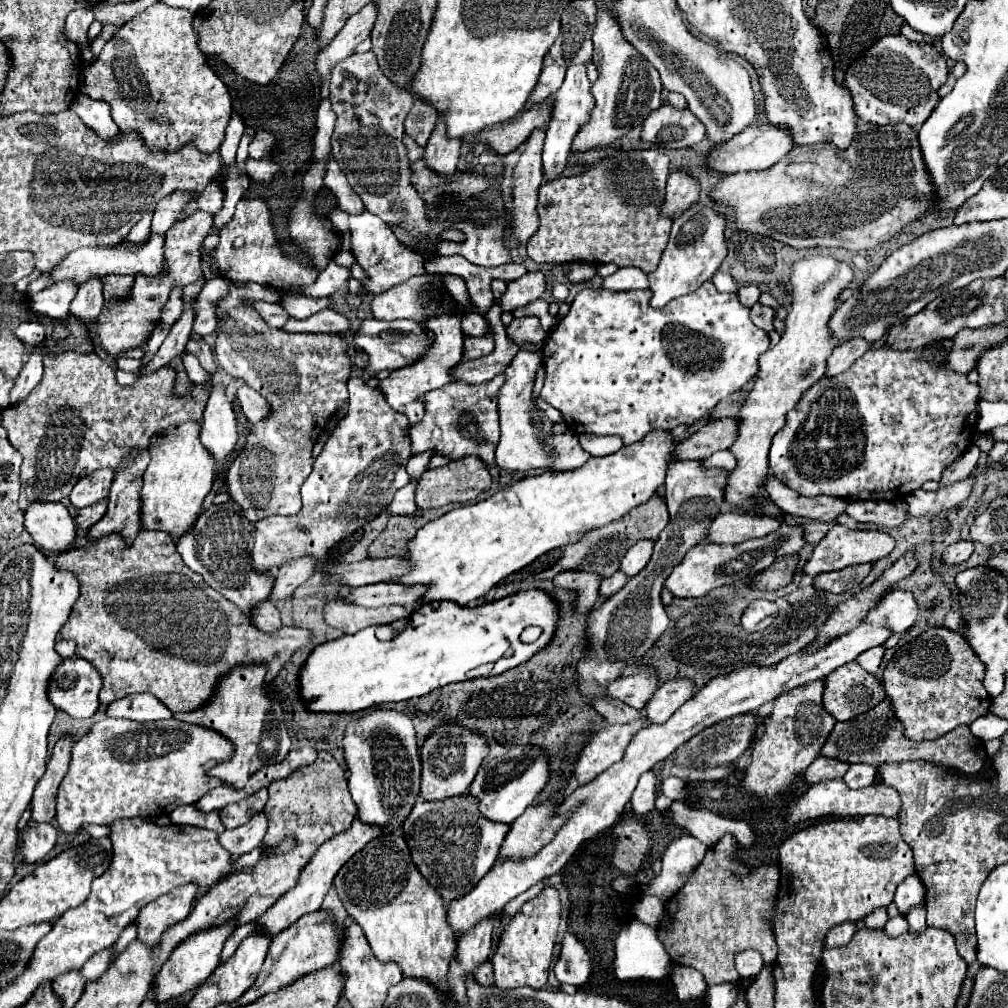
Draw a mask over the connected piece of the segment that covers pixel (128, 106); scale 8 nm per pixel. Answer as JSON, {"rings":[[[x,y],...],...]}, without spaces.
{"rings":[[[157,2],[125,22],[105,44],[97,62],[81,72],[81,92],[97,100],[107,100],[119,130],[139,132],[145,144],[153,148],[177,150],[181,144],[195,142],[203,152],[213,152],[221,146],[227,122],[231,118],[231,96],[199,48],[193,18],[195,14],[189,10],[169,8],[167,4]]]}

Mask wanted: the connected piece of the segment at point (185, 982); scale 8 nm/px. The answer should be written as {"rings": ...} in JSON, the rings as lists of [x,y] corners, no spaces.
{"rings":[[[227,920],[223,924],[205,928],[201,932],[193,932],[191,936],[187,936],[183,942],[177,944],[177,948],[169,954],[167,962],[163,964],[159,976],[155,978],[155,986],[157,986],[157,1002],[169,1002],[179,998],[181,994],[185,994],[187,990],[191,990],[193,986],[203,984],[213,970],[219,966],[219,956],[223,950],[223,944],[227,942],[227,938],[233,934],[233,930],[237,928],[237,920]]]}

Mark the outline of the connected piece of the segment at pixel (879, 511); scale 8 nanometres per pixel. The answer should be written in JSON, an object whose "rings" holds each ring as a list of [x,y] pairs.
{"rings":[[[859,500],[859,502],[847,502],[845,514],[855,518],[857,522],[875,522],[883,528],[893,528],[905,520],[907,504],[893,506],[891,502],[873,502],[873,500],[861,502]]]}

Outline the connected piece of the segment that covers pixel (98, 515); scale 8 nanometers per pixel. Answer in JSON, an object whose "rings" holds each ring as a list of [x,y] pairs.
{"rings":[[[105,498],[105,500],[99,500],[99,502],[93,504],[93,506],[81,508],[79,514],[77,514],[77,518],[75,518],[77,526],[79,526],[79,528],[91,528],[93,524],[97,524],[97,522],[105,516],[105,512],[107,512],[107,504],[109,504],[109,500]]]}

